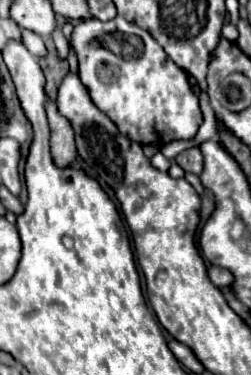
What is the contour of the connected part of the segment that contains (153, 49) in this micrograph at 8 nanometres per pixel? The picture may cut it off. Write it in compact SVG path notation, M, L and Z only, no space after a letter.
M114 17L112 21L84 19L72 31L72 45L78 55L78 73L82 83L88 87L92 101L100 111L104 111L120 131L124 131L132 141L140 145L166 145L176 139L194 139L198 127L202 125L202 111L198 97L188 81L188 73L172 63L164 49L148 35L148 31L128 23L122 17Z

